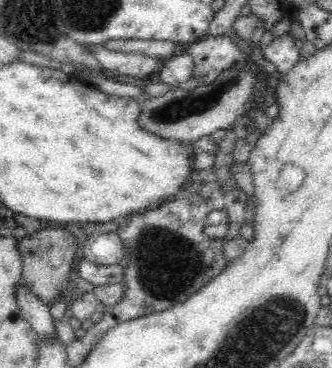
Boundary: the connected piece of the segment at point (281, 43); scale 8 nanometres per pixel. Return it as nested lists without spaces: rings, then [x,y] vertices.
[[[289,33],[274,38],[266,48],[263,56],[268,62],[276,65],[276,76],[288,73],[302,58],[300,54],[299,42]]]

